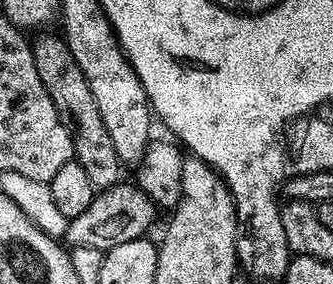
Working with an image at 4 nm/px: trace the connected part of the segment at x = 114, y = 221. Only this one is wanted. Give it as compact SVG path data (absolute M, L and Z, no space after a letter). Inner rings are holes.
M115 184L114 187L102 190L95 198L93 205L68 222L64 240L72 248L82 245L85 249L108 251L117 244L140 239L155 219L156 202L140 186Z

